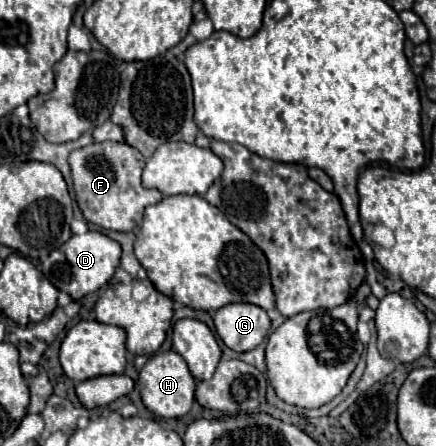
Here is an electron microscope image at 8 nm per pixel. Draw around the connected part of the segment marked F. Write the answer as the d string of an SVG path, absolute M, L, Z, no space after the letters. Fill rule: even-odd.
M93 143L71 151L69 155L71 177L77 205L87 221L109 231L133 231L135 223L141 225L143 211L163 199L157 189L145 189L141 185L141 173L145 167L145 157L127 143Z

